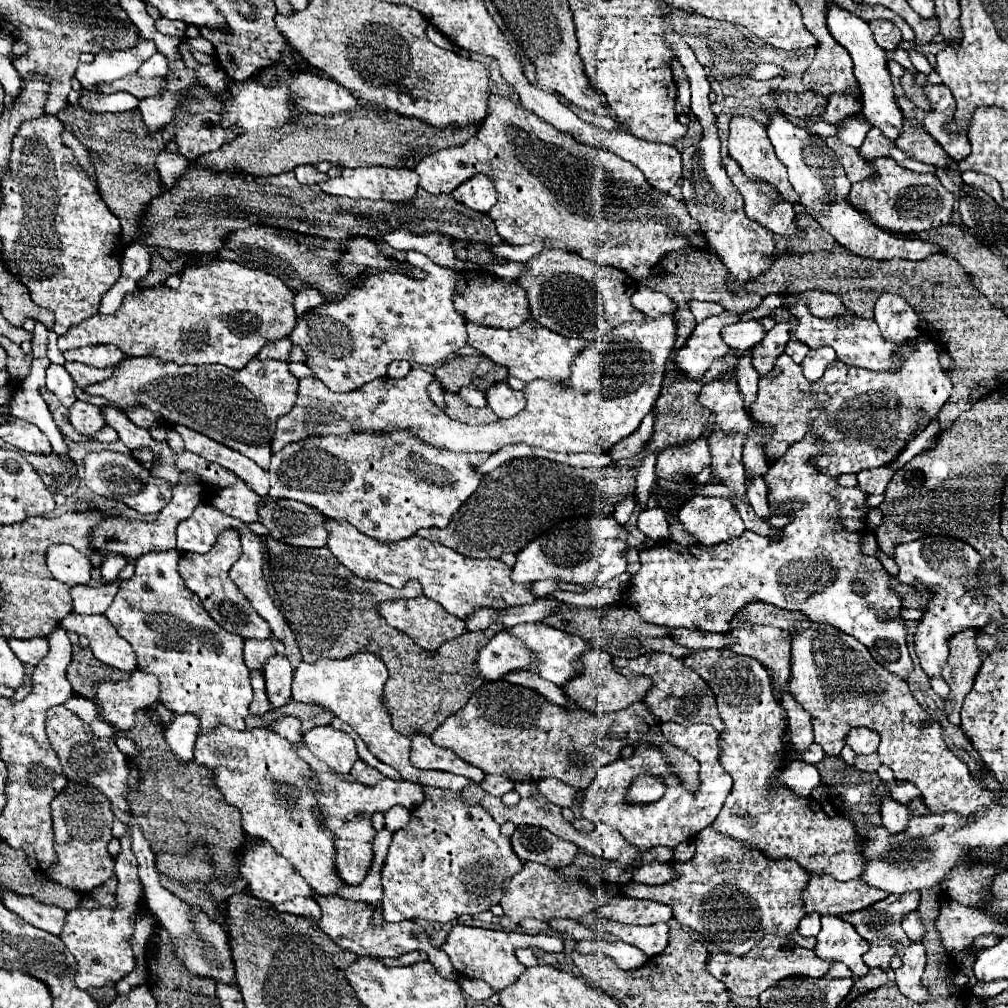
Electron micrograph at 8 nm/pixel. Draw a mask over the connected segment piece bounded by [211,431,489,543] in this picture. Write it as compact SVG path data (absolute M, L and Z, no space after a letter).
M353 431L351 435L315 435L311 439L289 443L271 457L271 491L267 497L261 499L251 489L245 489L243 483L233 483L231 487L221 489L211 503L245 523L255 523L259 521L259 507L267 501L295 499L319 509L325 517L349 521L357 531L375 541L397 543L413 537L419 529L445 527L459 505L463 505L479 487L481 475L477 475L475 467L479 467L487 457L489 453L455 453L437 449L409 431L393 431L389 435L369 431Z

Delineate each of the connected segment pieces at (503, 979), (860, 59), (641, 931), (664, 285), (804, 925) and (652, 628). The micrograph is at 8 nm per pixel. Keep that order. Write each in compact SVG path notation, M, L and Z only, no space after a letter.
M455 925L449 933L447 941L441 945L441 949L449 955L453 967L463 977L477 977L487 981L493 989L503 991L509 987L523 971L525 967L515 957L517 947L539 947L544 952L561 953L563 951L563 939L553 935L521 935L521 933L505 933L505 931L489 931L489 929L477 929L477 927L465 927Z
M829 5L827 27L829 27L829 33L833 35L833 39L849 51L849 55L855 63L853 71L855 71L857 83L863 93L863 115L867 117L867 121L873 127L879 127L885 137L895 141L903 133L903 119L905 117L903 117L903 111L897 105L897 99L893 93L893 81L891 81L891 73L887 69L887 51L875 43L873 33L863 19L855 17L853 13L849 13L837 5Z
M607 921L599 925L599 929L603 933L619 935L619 939L627 941L629 945L637 945L637 949L645 951L649 957L659 955L668 945L669 927L667 923L637 926Z
M673 253L669 257L665 257L661 263L657 263L657 267L653 267L653 275L649 279L649 283L645 283L647 287L661 291L665 295L669 295L675 303L677 303L677 311L673 313L677 319L677 343L675 343L675 351L677 347L685 345L685 339L689 339L695 323L695 317L691 315L687 301L689 299L703 299L703 301L717 301L721 305L725 305L727 311L735 311L735 313L743 313L743 311L753 311L761 305L761 297L757 293L747 293L747 295L733 295L727 287L725 287L725 267L721 267L721 261L717 259L717 255L701 255L701 259L683 259L683 255Z
M811 913L811 915L805 915L799 923L799 933L805 935L805 937L811 937L811 935L817 935L819 929L821 929L821 923L819 923L821 915L819 913Z
M565 605L565 609L553 613L553 617L547 619L545 623L549 623L551 627L555 625L561 631L581 635L585 641L593 641L593 643L597 643L597 647L609 651L613 657L637 657L637 655L645 655L645 653L663 651L663 653L669 653L673 657L685 659L687 655L693 653L693 649L687 649L687 647L673 641L673 635L669 631L669 627L647 623L639 615L635 615L633 609L611 609L609 607L609 609L603 609L603 611L605 611L605 615L599 619L599 611L593 609L593 607Z

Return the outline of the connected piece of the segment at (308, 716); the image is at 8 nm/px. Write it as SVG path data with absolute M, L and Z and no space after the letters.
M291 701L291 703L287 703L281 711L269 711L269 713L263 717L263 721L265 721L267 725L271 725L275 719L281 719L281 717L287 717L287 715L301 719L301 735L307 733L309 729L317 727L317 725L329 725L331 719L333 719L333 713L323 711L321 707L313 707L313 705L309 705L309 703Z

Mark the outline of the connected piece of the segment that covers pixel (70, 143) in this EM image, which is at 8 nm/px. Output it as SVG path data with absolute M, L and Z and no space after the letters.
M67 129L63 131L63 143L75 153L75 157L77 157L77 161L81 163L81 167L87 171L87 175L91 177L91 179L95 179L95 171L93 171L93 161L91 161L91 157L89 157L89 151L87 151L87 147L79 141L79 139L75 139L73 137L73 133L69 133Z

